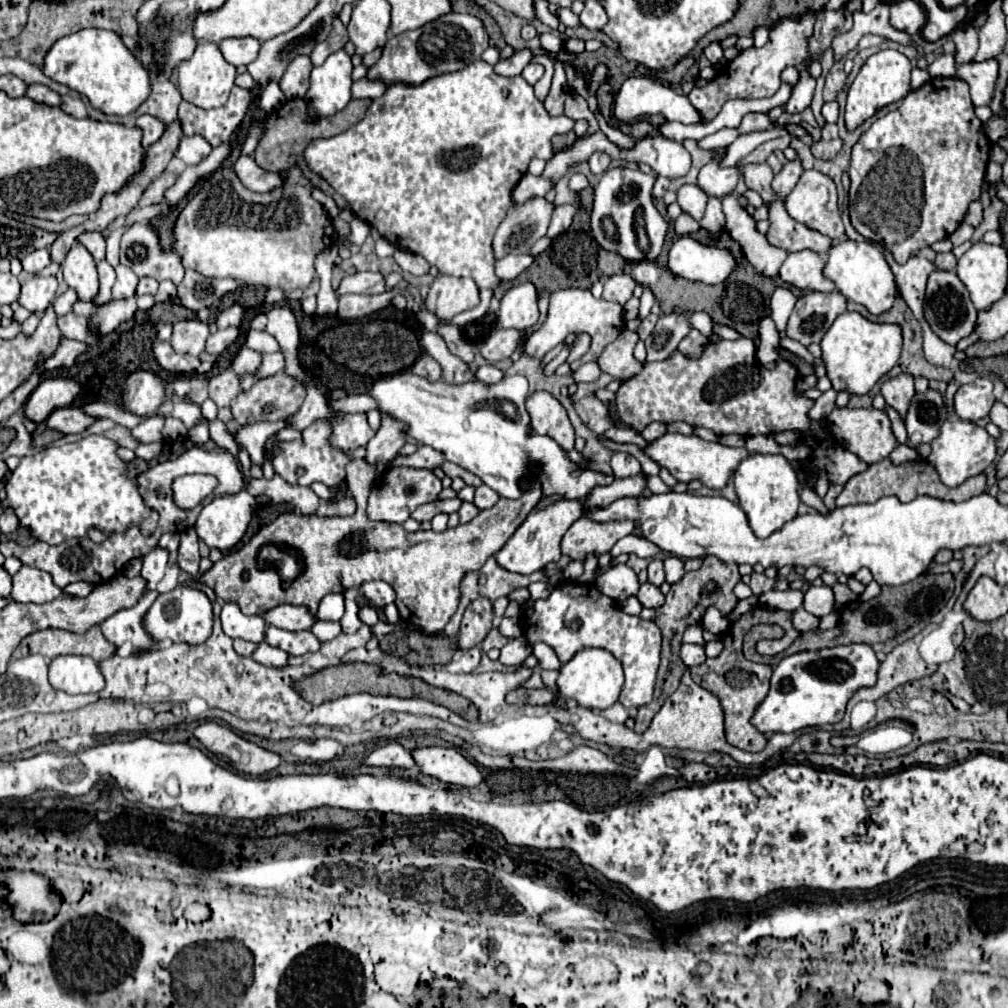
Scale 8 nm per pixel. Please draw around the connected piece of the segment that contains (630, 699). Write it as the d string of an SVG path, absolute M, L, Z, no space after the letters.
M561 582L553 588L549 598L535 602L535 614L525 618L523 632L531 644L541 640L551 646L561 664L567 664L583 648L609 650L623 664L625 670L625 686L619 702L625 708L639 708L651 702L655 674L659 668L661 632L659 628L655 628L653 620L625 614L617 606L617 602L609 596L603 596L595 588L595 584Z

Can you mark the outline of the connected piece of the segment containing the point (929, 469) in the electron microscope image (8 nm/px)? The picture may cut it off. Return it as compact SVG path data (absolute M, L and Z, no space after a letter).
M889 458L871 464L865 472L855 474L843 488L843 492L837 496L837 506L849 506L849 504L861 504L861 502L875 502L879 500L879 496L899 496L901 500L913 500L915 496L927 494L927 496L939 496L941 500L967 500L971 496L977 496L979 492L983 492L987 488L987 478L985 474L973 476L969 480L965 480L959 488L947 488L939 476L937 470L925 462L925 460L917 460L917 462L905 462L895 466Z

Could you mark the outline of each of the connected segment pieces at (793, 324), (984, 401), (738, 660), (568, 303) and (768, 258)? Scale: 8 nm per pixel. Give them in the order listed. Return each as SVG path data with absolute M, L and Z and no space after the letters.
M837 290L829 294L803 294L793 308L785 334L803 346L819 344L825 332L831 328L833 320L845 310L845 302L847 298Z
M979 376L977 380L959 386L955 394L955 412L959 414L959 418L969 422L985 418L993 404L993 382L987 376Z
M753 608L751 612L739 616L729 630L723 634L723 652L717 658L707 658L703 664L693 666L691 668L691 676L693 680L709 690L711 694L715 694L723 706L725 712L725 734L727 734L727 742L747 750L747 752L761 752L767 744L767 738L751 724L751 716L755 712L755 708L759 706L759 702L763 700L763 696L767 696L769 692L769 678L771 678L771 666L767 664L755 664L743 658L741 652L741 642L745 632L749 632L755 624L789 624L789 612L781 612L781 610L767 610L767 608Z
M583 288L557 290L557 292L551 294L547 320L541 324L541 328L537 332L531 334L531 338L527 342L527 354L535 356L535 358L543 358L549 350L553 350L555 346L563 344L569 334L587 332L587 334L591 334L593 344L591 344L589 352L581 360L577 360L573 364L573 368L575 368L575 366L581 366L585 362L597 360L601 356L601 352L605 350L605 346L611 344L623 330L625 330L625 320L623 320L623 308L621 308L621 304L607 302L603 298L595 298L589 290L583 290Z
M735 192L723 196L721 202L727 216L727 230L731 238L741 244L743 254L755 268L755 272L769 278L777 276L787 252L771 244L763 244L763 236L755 230L755 220L749 216L747 210L739 206Z

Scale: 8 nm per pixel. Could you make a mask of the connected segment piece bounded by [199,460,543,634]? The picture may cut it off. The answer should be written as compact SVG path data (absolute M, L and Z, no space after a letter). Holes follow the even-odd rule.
M351 460L345 470L347 488L357 503L353 516L319 518L295 512L281 514L269 526L259 530L249 544L215 562L199 582L213 588L225 602L239 604L245 614L263 614L281 604L307 604L311 612L317 612L317 606L327 592L345 592L367 580L385 580L397 592L395 604L401 618L427 634L439 634L458 608L459 580L463 578L463 572L481 568L489 556L497 554L539 502L539 496L543 496L539 480L541 468L535 468L519 482L521 496L517 500L501 498L493 508L481 510L471 522L459 524L457 528L447 528L443 532L417 530L409 534L401 524L375 524L373 520L367 520L365 508L371 486L377 478L375 468L363 464L363 460ZM285 540L291 540L295 550L307 554L307 570L303 570L303 574L291 584L285 584L275 568L257 568L259 548L271 542L285 544Z

